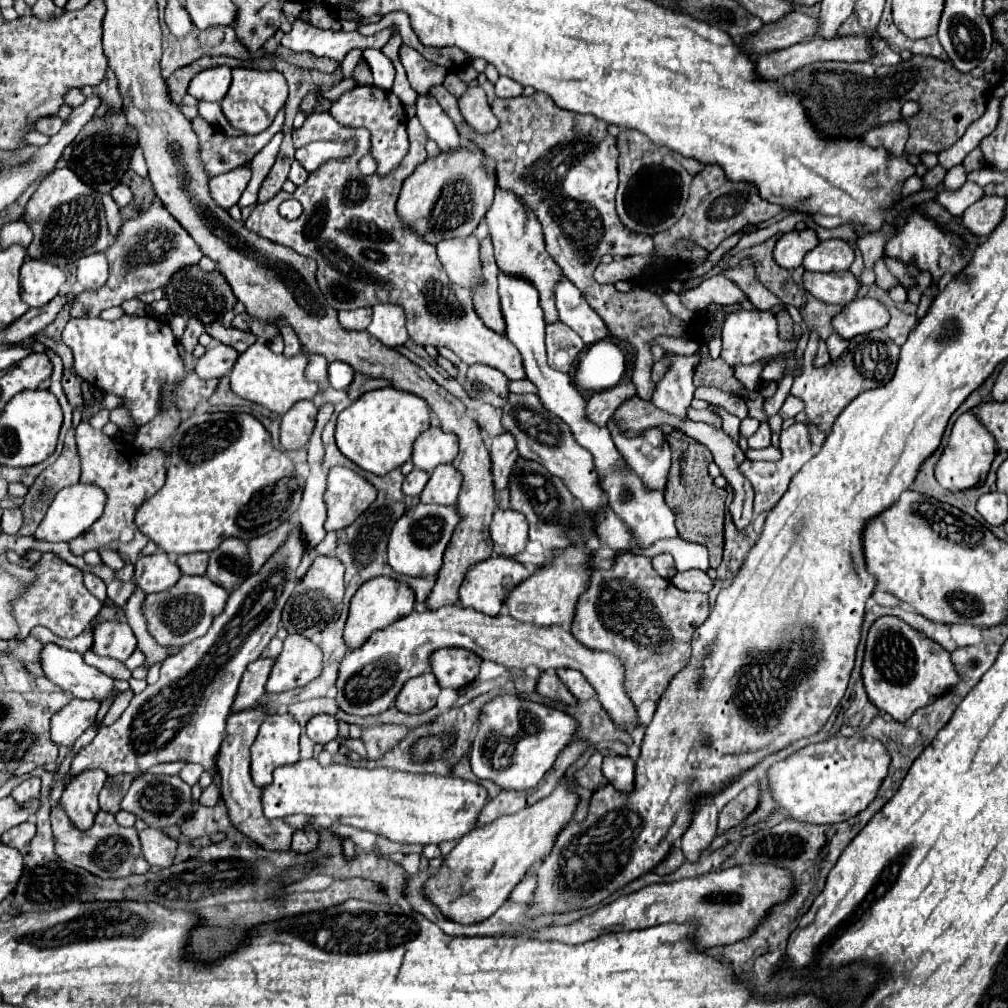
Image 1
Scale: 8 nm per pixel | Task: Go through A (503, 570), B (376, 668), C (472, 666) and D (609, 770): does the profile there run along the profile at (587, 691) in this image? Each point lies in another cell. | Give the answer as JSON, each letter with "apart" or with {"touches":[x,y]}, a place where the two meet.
{"A":"apart","B":{"touches":[582,675]},"C":"apart","D":"apart"}

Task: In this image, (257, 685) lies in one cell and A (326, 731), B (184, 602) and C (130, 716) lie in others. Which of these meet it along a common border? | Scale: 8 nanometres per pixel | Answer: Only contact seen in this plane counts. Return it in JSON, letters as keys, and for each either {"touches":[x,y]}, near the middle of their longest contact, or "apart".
{"A":"apart","B":"apart","C":{"touches":[240,682]}}

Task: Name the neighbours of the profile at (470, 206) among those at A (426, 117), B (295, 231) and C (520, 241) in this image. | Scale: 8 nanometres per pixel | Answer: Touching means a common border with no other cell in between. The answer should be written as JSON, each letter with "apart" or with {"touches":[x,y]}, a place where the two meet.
{"A":{"touches":[451,152]},"B":{"touches":[398,216]},"C":{"touches":[493,197]}}

